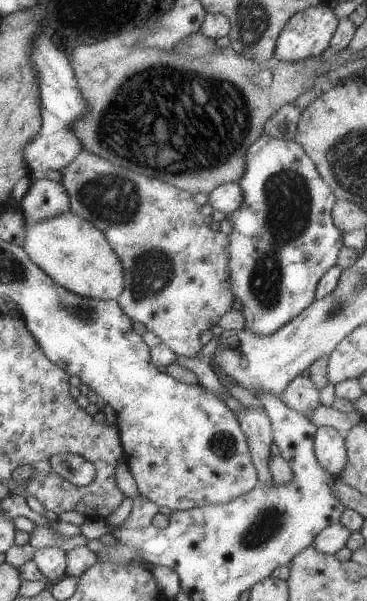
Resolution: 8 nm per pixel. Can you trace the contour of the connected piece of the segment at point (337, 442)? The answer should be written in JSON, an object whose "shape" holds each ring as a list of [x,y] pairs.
{"shape":[[[327,426],[316,428],[313,451],[317,463],[333,476],[341,473],[346,462],[344,436]]]}

